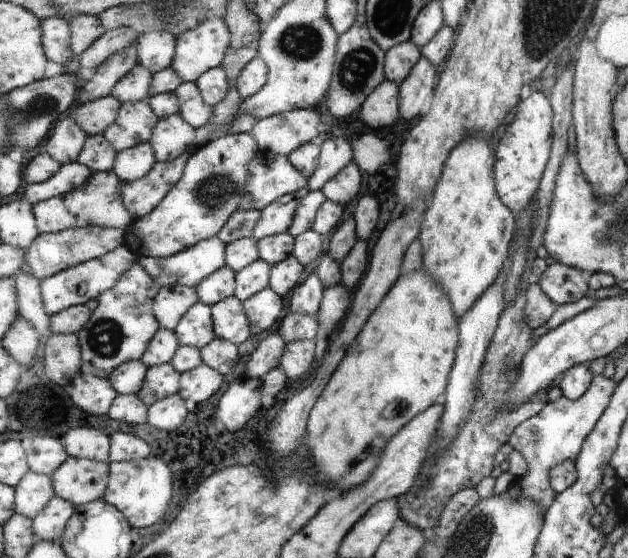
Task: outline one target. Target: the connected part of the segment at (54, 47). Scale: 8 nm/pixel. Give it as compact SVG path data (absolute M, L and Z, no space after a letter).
M64 17L44 19L44 45L46 55L52 62L68 65L74 59L72 51L72 31L70 22Z

